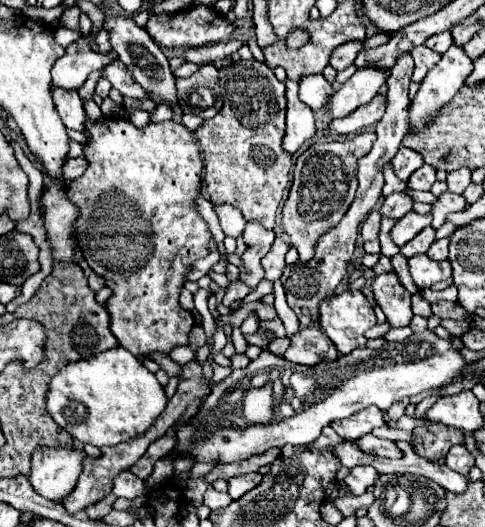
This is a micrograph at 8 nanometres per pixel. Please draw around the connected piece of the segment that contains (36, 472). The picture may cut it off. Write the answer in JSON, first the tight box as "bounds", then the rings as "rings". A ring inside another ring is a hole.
{"bounds":[30,448,84,502],"rings":[[[38,448],[32,454],[30,484],[40,496],[60,502],[74,490],[84,458],[82,448]]]}

